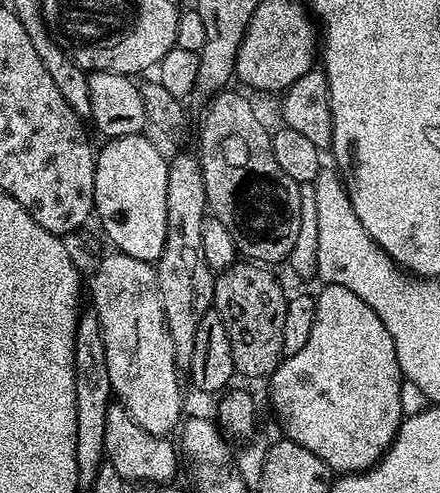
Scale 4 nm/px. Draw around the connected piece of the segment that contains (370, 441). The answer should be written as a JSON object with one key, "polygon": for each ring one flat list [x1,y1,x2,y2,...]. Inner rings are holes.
{"polygon":[[325,285,322,290,316,294,315,323,303,351,285,357,267,378,269,401,285,432,282,434,288,440,299,443,299,447,307,447,311,455,319,455,334,474,364,473,380,461,397,438,397,428,403,420,401,368,395,355,395,343,387,327,383,327,383,319,379,319,355,291,338,285]]}

